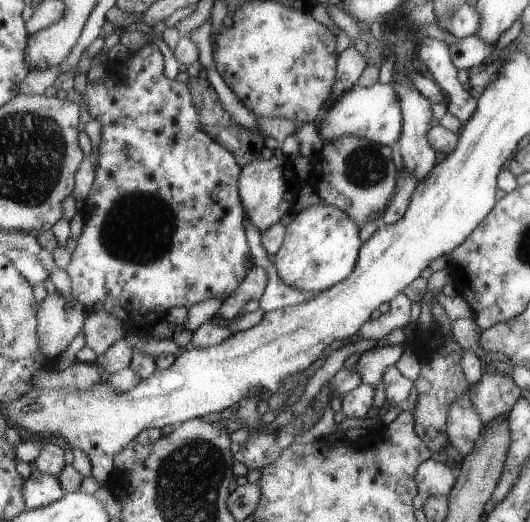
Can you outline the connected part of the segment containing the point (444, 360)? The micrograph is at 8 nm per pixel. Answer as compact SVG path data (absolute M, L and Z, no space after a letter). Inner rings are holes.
M449 269L435 271L427 280L426 292L419 302L420 313L415 321L409 322L402 327L405 336L404 342L411 347L419 361L421 361L421 373L419 379L414 381L416 389L416 401L414 416L416 419L417 433L427 442L433 452L444 448L449 444L448 417L453 402L467 392L471 385L466 378L461 365L464 347L454 339L451 327L439 325L434 319L432 312L437 295L444 285L453 283L454 276Z

